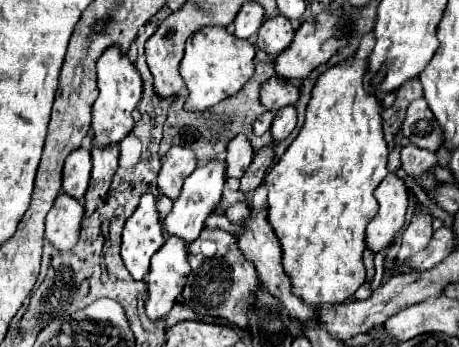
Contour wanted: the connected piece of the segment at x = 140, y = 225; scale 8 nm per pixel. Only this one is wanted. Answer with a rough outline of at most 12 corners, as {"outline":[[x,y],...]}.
{"outline":[[144,194],[122,232],[122,262],[144,280],[164,244],[156,200]]}

